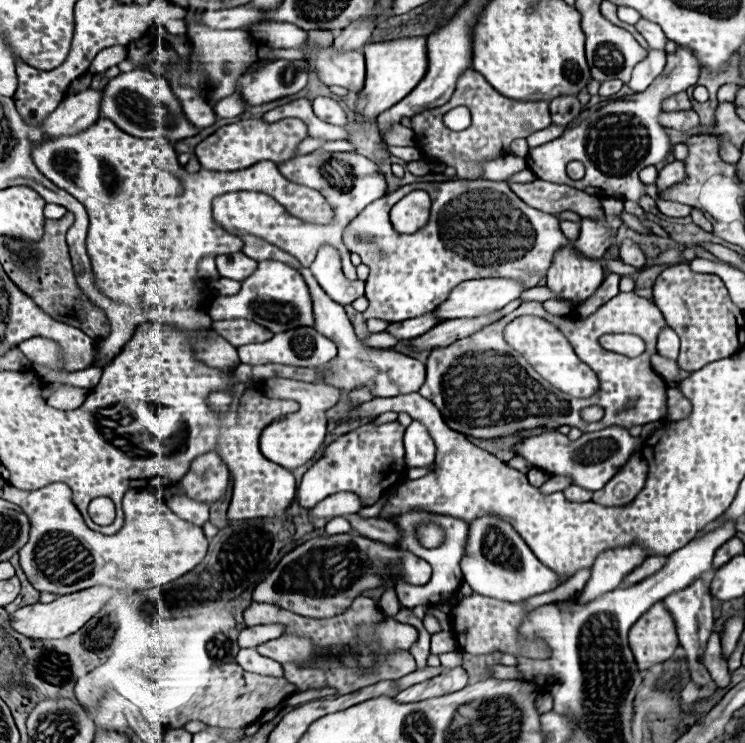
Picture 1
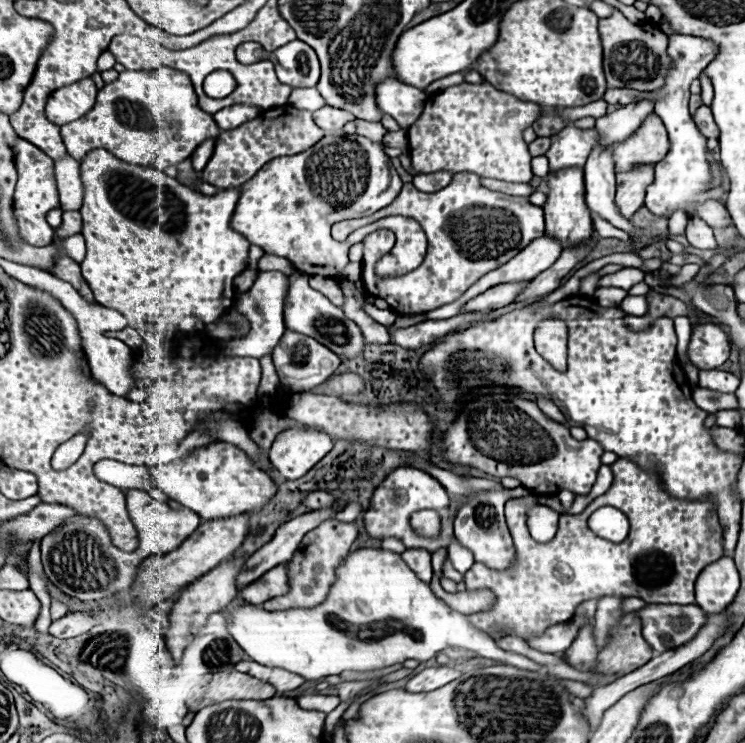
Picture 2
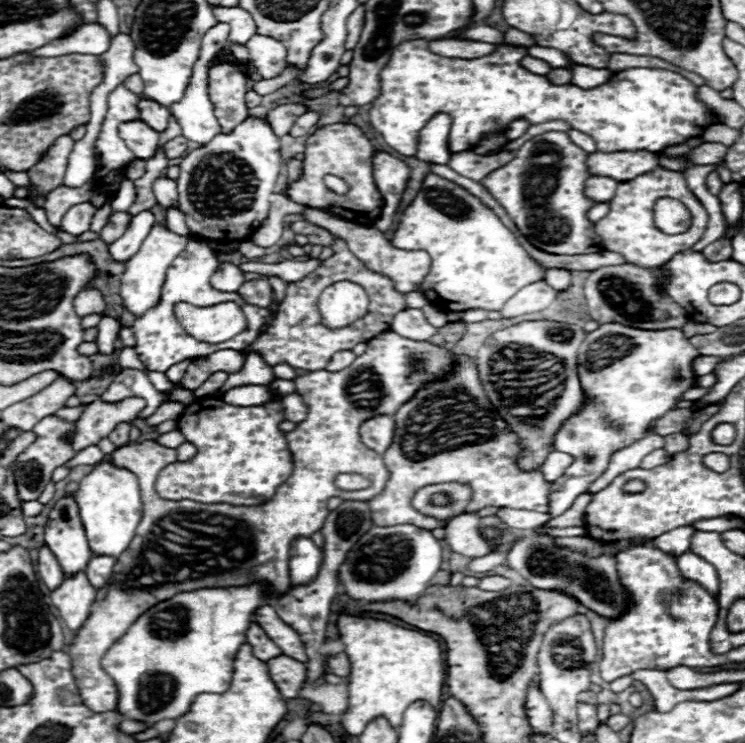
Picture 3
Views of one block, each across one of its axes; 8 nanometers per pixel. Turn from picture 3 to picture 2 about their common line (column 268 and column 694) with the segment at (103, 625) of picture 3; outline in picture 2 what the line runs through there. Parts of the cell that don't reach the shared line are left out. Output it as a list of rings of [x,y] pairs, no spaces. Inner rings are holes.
[[[618,458],[612,466],[614,482],[610,490],[604,496],[598,496],[582,514],[560,516],[560,526],[556,536],[540,544],[536,542],[527,526],[528,510],[538,504],[533,495],[515,498],[506,502],[506,522],[510,528],[510,534],[514,538],[516,556],[518,562],[508,572],[492,572],[490,568],[484,568],[484,564],[474,564],[466,574],[466,590],[490,590],[496,596],[496,602],[490,610],[468,614],[468,622],[486,632],[490,638],[502,638],[502,636],[520,636],[524,640],[536,638],[544,634],[550,626],[564,624],[574,616],[576,606],[580,606],[584,600],[600,598],[600,596],[636,596],[646,600],[648,604],[692,604],[694,602],[694,582],[698,574],[712,562],[722,558],[722,526],[718,524],[716,504],[712,500],[680,500],[670,496],[662,488],[662,480],[658,474],[642,470],[636,466],[632,458]],[[600,506],[614,506],[622,510],[630,520],[630,534],[624,542],[608,542],[604,538],[598,538],[588,528],[588,518],[594,510]]]

